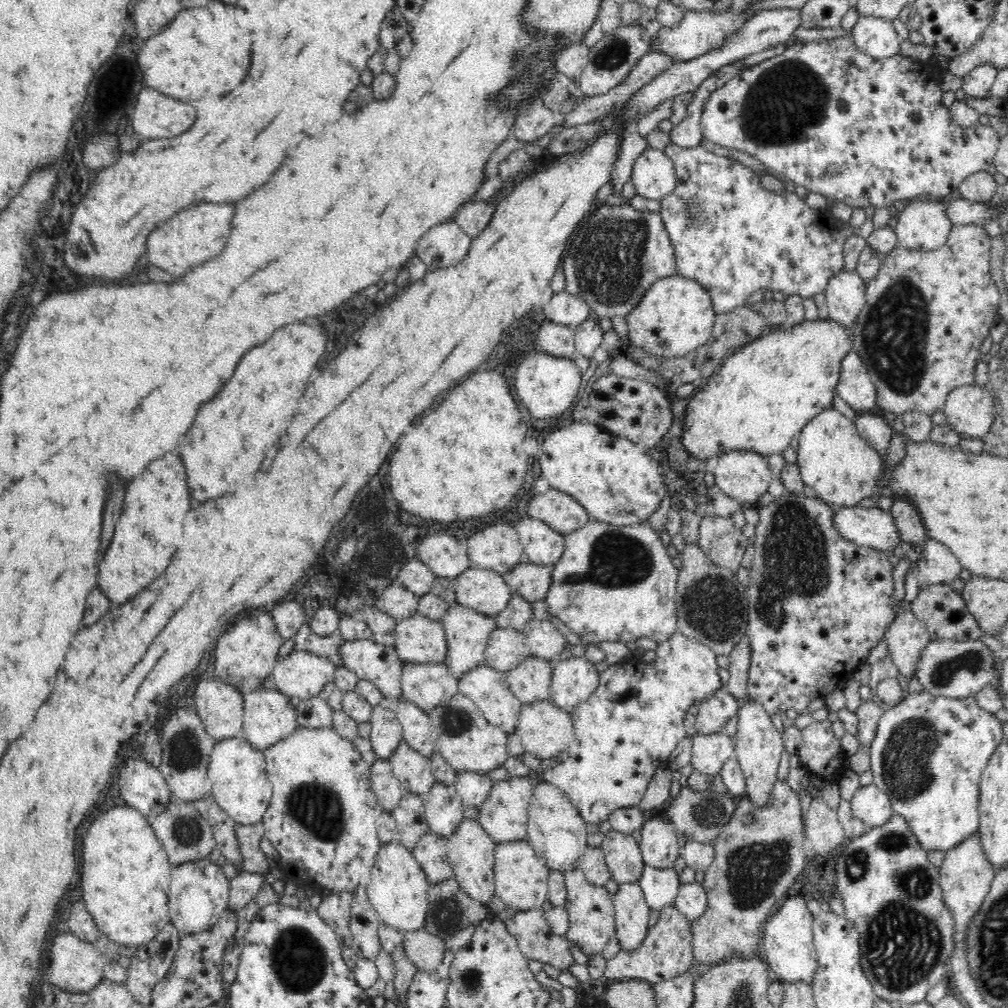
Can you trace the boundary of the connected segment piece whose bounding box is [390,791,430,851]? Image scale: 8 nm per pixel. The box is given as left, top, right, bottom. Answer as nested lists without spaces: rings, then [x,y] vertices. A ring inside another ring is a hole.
[[[403,791],[400,804],[390,813],[399,831],[399,843],[412,851],[430,829],[425,820],[423,797]]]

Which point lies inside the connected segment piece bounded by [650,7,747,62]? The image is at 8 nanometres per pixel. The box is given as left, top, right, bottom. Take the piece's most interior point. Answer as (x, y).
(698, 32)

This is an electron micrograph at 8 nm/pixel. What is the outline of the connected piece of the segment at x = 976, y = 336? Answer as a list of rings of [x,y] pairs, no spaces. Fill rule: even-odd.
[[[953,225],[944,246],[920,251],[894,247],[882,256],[878,274],[866,283],[866,304],[856,319],[852,350],[860,356],[877,391],[877,406],[899,417],[920,411],[928,416],[944,411],[948,394],[975,382],[980,345],[996,322],[1000,290],[990,275],[990,236],[979,225]]]

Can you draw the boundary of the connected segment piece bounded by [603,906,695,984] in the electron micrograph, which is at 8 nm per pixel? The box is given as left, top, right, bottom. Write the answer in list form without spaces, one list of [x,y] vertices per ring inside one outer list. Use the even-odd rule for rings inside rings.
[[[674,906],[661,908],[659,913],[658,922],[649,927],[647,938],[638,950],[634,952],[620,950],[606,963],[603,974],[606,980],[614,983],[634,979],[658,984],[683,975],[692,966],[695,960],[692,929],[690,929],[692,923]]]

